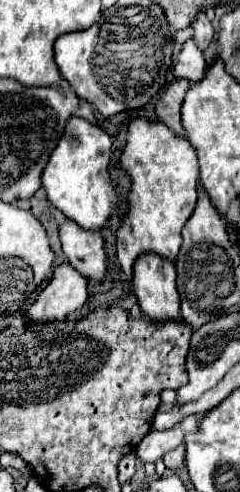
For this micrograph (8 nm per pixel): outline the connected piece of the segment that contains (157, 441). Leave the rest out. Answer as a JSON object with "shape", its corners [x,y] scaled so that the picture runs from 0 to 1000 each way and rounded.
{"shape":[[[850,839],[833,843],[783,843],[775,852],[758,852],[742,864],[725,864],[717,872],[692,876],[650,876],[633,872],[608,892],[592,892],[592,900],[567,913],[567,929],[592,941],[650,941],[658,933],[683,929],[683,921],[750,909],[767,900],[767,888],[783,880],[825,876],[833,856],[850,852]]]}

